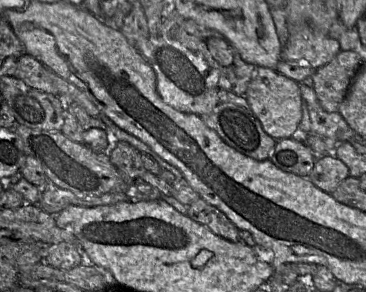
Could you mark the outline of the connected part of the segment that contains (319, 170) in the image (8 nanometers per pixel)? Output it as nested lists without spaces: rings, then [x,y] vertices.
[[[326,155],[318,158],[307,177],[316,187],[331,194],[349,177],[349,169],[340,159]]]

